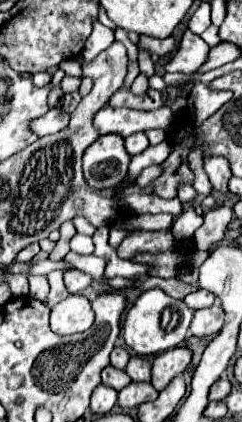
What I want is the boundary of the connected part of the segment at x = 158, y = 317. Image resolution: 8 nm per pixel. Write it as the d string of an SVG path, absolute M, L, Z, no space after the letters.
M152 288L152 290L142 292L142 296L136 300L136 304L126 312L122 336L128 344L128 348L132 348L136 354L154 356L154 354L180 346L186 338L190 320L192 320L192 310L184 304L184 300L170 298L160 288Z

